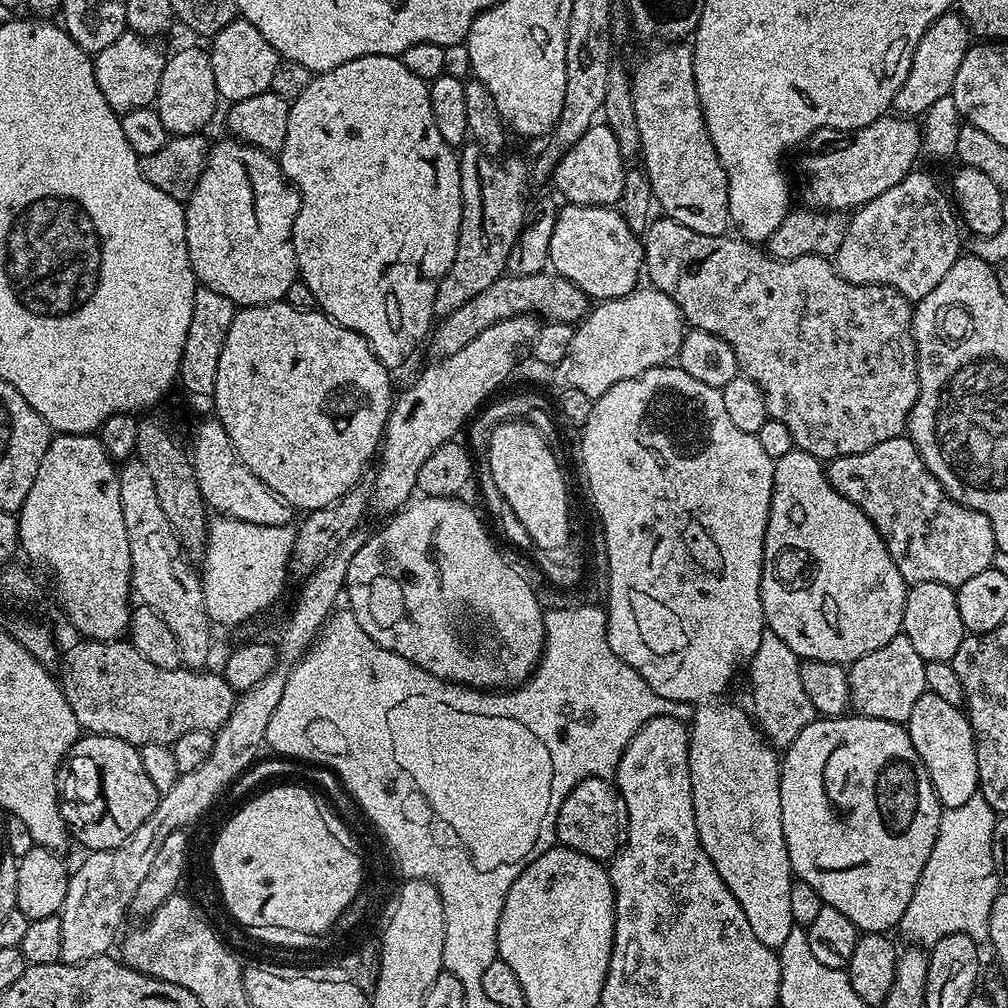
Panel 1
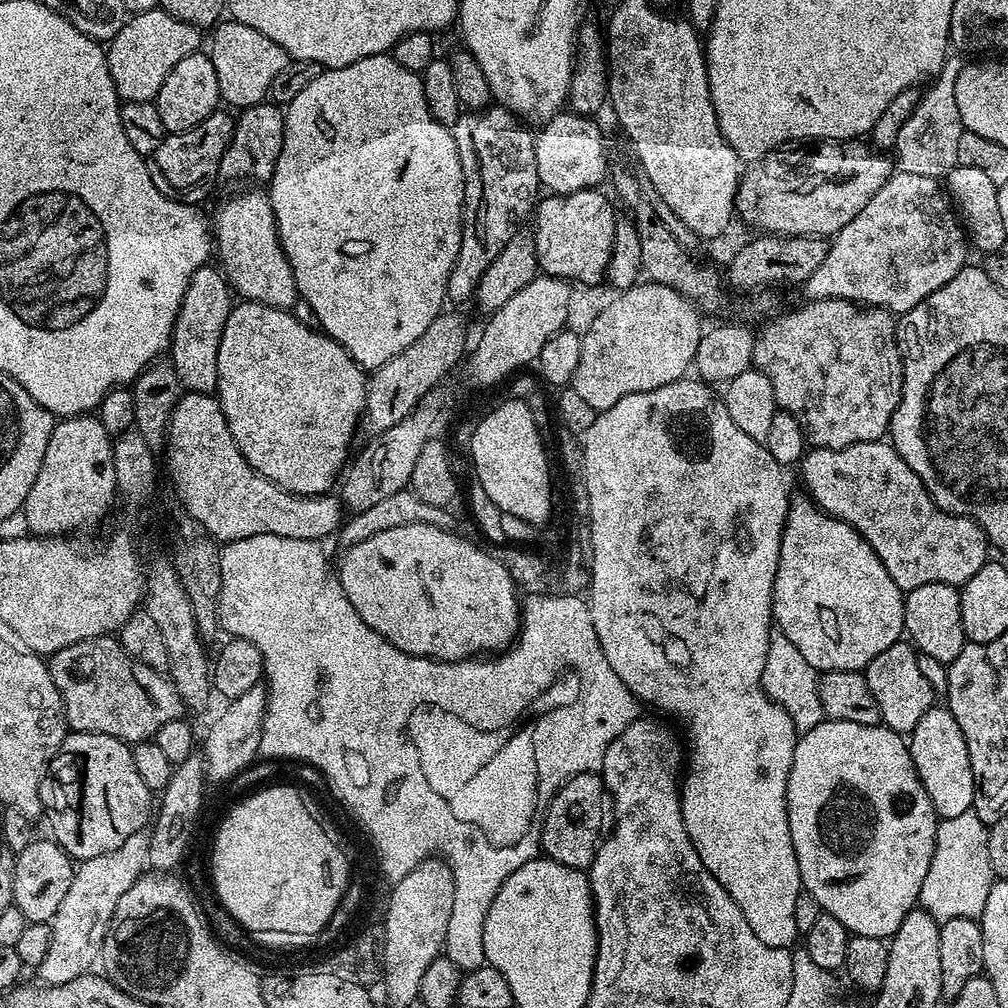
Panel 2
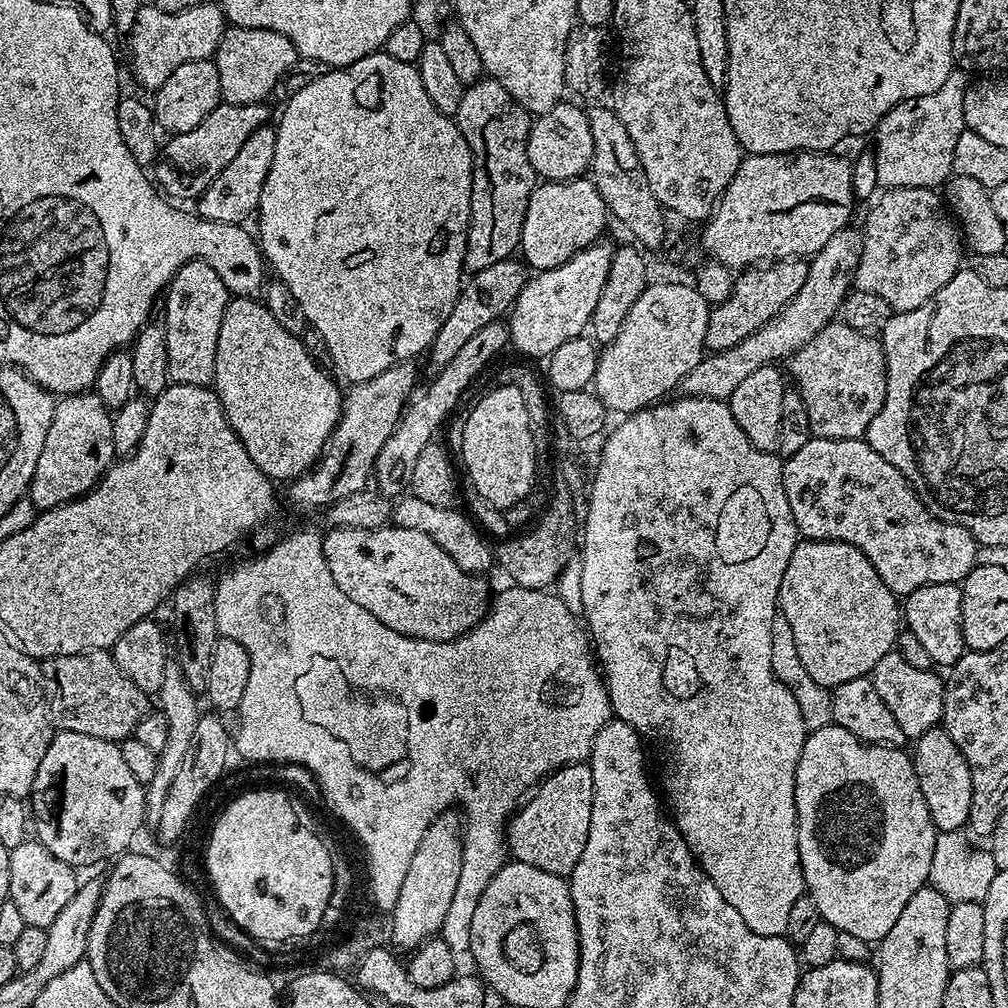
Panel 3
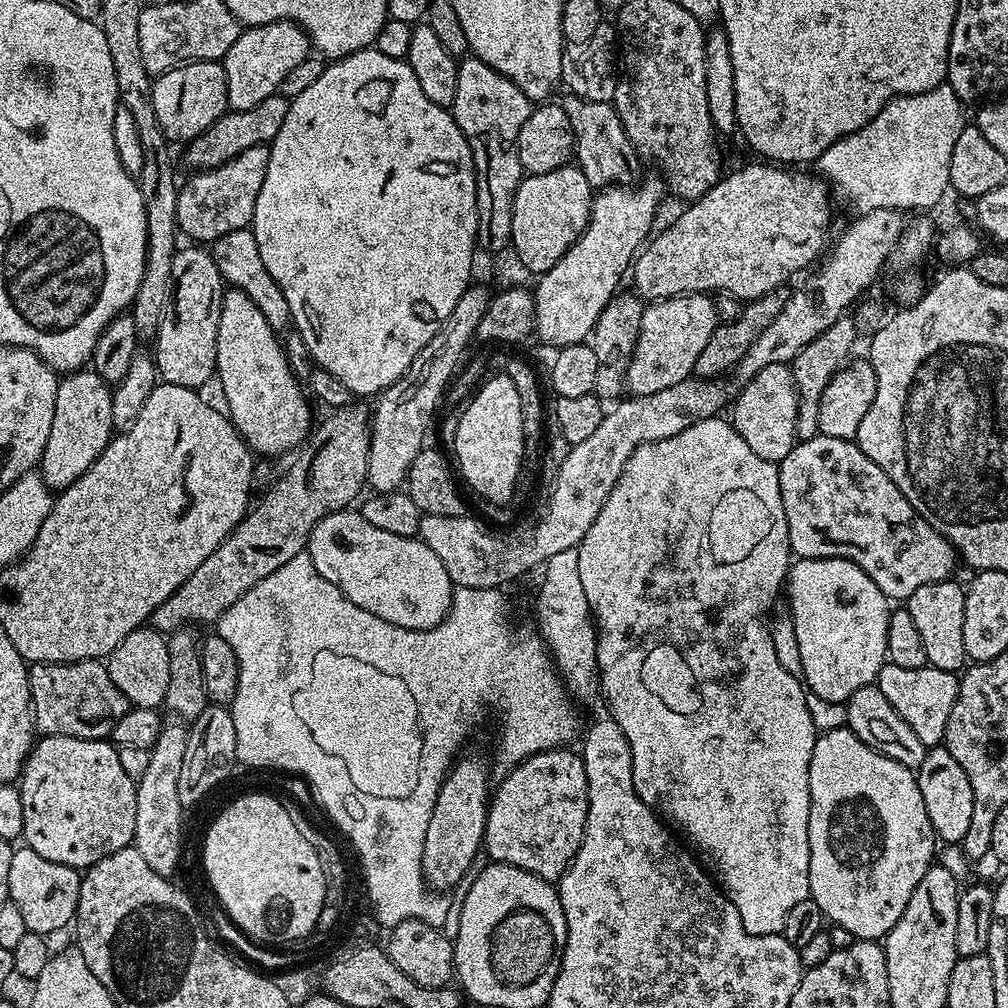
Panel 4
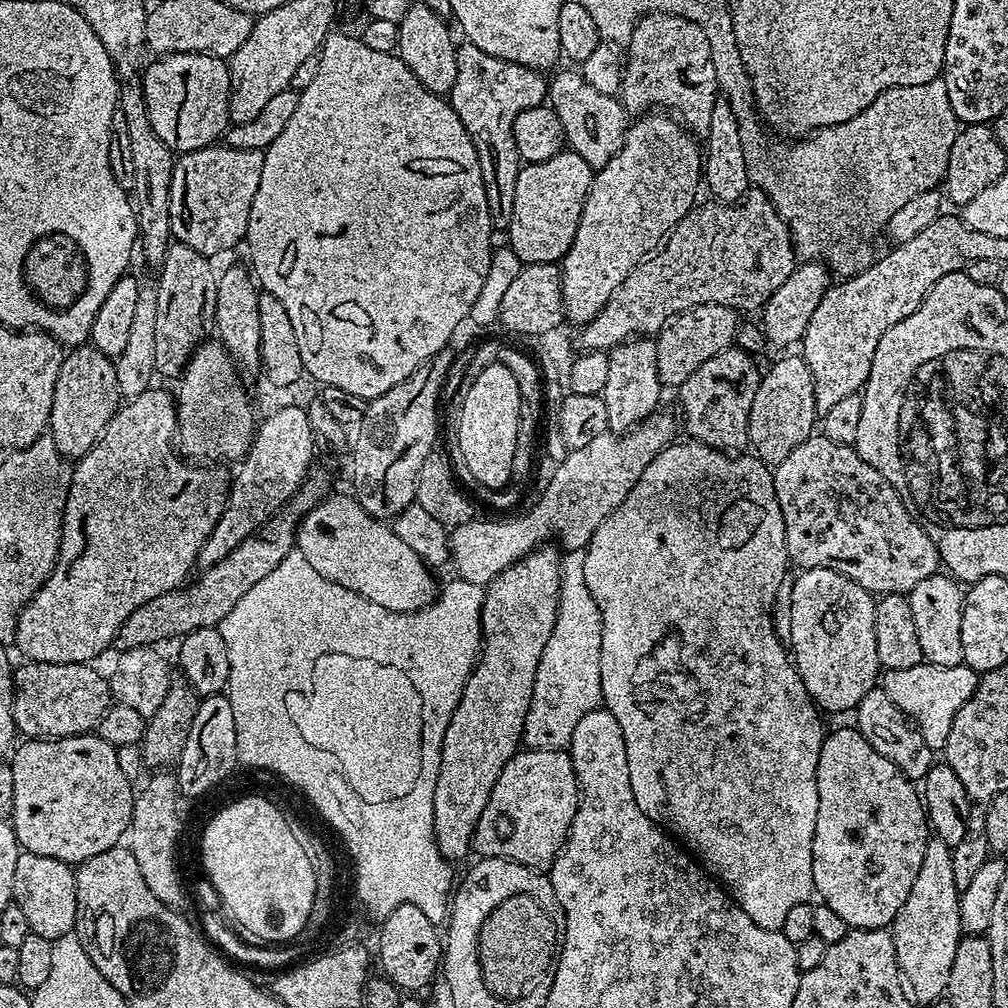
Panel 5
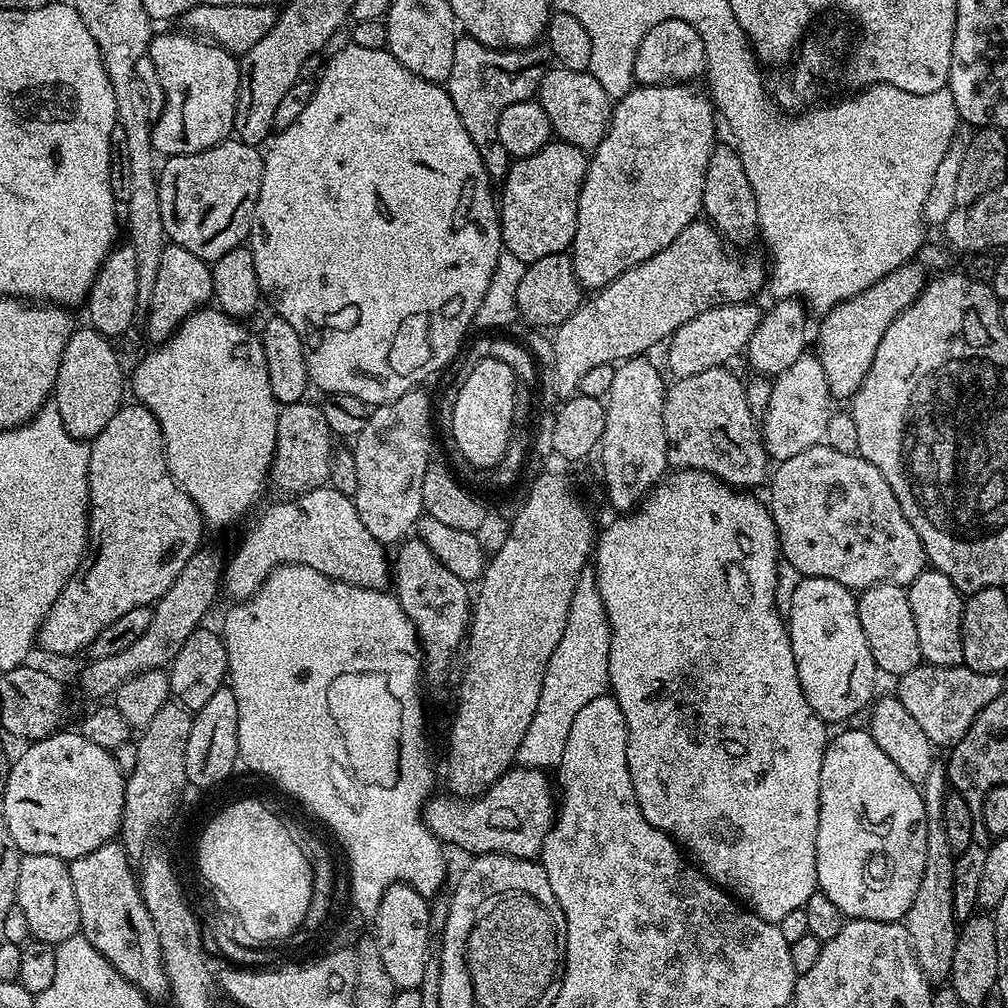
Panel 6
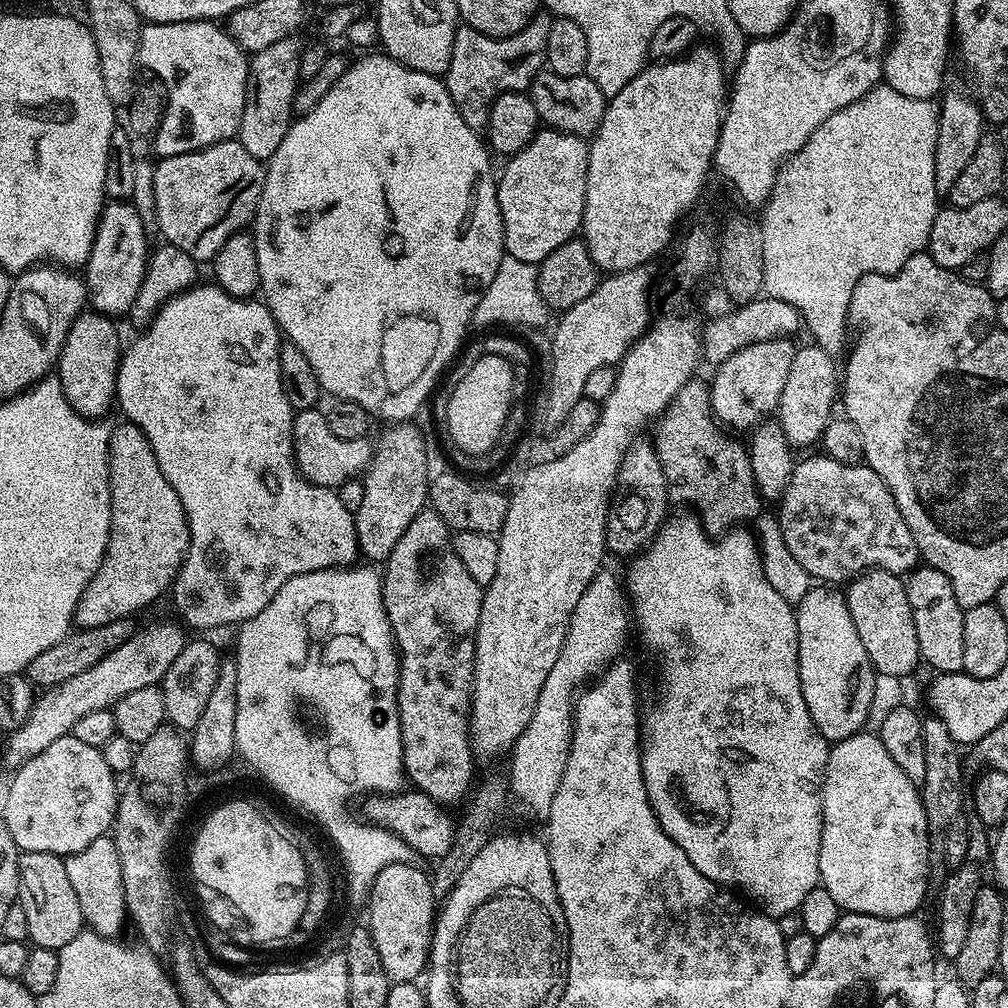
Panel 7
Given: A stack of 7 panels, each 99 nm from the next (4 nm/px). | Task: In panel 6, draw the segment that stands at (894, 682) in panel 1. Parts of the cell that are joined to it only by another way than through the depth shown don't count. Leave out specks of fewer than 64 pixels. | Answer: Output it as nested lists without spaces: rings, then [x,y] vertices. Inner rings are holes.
[[[921,663],[919,668],[910,670],[899,677],[895,695],[900,697],[902,706],[918,722],[926,738],[937,749],[951,750],[970,730],[974,718],[1005,688],[1005,681],[997,674],[978,674],[963,666],[939,668],[933,664]]]

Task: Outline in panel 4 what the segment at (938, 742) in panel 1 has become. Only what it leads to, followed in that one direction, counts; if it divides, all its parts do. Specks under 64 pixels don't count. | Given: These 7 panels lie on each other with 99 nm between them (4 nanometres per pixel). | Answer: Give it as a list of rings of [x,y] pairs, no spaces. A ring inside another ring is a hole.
[[[937,746],[925,751],[915,773],[918,790],[922,790],[922,802],[926,802],[926,814],[930,814],[930,826],[936,832],[937,841],[948,846],[959,845],[966,838],[970,814],[974,814],[974,794],[970,778],[966,778],[966,770],[958,766],[958,761],[948,748]]]

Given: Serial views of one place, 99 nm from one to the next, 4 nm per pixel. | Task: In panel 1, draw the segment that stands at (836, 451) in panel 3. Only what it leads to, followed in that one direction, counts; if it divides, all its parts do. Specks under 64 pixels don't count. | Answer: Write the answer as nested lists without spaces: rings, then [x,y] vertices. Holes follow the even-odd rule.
[[[907,435],[878,442],[862,454],[833,460],[826,471],[834,490],[842,498],[850,498],[874,522],[905,584],[942,582],[959,586],[966,578],[992,567],[996,543],[990,518],[950,499]]]

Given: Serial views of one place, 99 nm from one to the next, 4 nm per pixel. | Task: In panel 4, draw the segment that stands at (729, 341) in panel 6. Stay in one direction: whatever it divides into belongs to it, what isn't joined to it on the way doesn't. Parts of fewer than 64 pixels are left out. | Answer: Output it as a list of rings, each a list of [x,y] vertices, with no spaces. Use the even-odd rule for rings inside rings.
[[[703,292],[651,301],[642,314],[638,342],[626,370],[627,391],[634,396],[658,394],[658,390],[689,379],[696,371],[698,354],[702,354],[706,342],[710,342],[717,323],[713,297]]]

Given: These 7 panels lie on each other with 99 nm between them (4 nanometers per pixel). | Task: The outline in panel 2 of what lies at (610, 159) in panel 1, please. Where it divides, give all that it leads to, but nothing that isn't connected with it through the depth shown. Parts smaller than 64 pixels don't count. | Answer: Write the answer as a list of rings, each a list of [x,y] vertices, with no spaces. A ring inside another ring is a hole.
[[[561,110],[535,133],[538,178],[549,193],[565,196],[587,188],[599,189],[603,180],[605,183],[610,172],[608,148],[604,145],[604,132],[596,122],[571,110]]]

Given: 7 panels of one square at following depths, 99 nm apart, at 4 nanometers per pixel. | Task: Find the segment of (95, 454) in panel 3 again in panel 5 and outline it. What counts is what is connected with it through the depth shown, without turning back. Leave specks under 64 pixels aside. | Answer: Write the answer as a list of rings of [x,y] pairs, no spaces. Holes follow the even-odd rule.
[[[91,346],[73,347],[65,355],[58,370],[58,382],[54,382],[54,402],[48,419],[54,446],[58,446],[65,458],[86,455],[94,446],[94,442],[98,442],[121,403],[113,357],[102,354]]]

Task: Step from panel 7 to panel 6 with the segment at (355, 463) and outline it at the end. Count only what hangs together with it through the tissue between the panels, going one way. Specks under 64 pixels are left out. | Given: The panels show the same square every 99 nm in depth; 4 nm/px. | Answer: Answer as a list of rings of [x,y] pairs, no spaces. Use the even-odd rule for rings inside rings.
[[[319,403],[285,404],[278,414],[278,428],[276,434],[276,453],[272,455],[272,469],[270,471],[270,484],[280,492],[288,492],[289,497],[295,498],[301,492],[313,492],[316,488],[323,488],[329,483],[331,460],[334,453],[334,437],[330,426],[326,426],[324,409]]]

